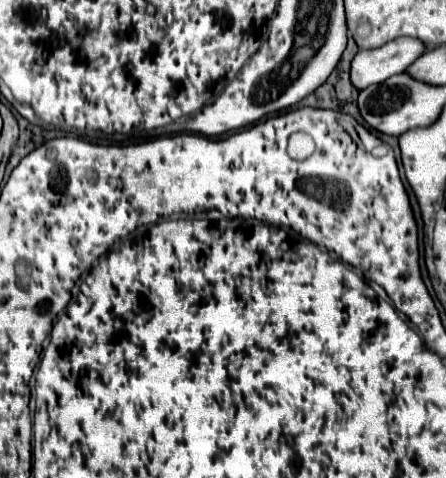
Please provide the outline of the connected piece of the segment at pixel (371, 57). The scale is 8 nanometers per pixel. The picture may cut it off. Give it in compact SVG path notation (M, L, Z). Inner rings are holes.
M398 38L398 40L394 40L394 42L384 44L384 46L378 48L378 50L360 50L360 52L354 56L352 64L350 64L350 82L352 82L358 90L364 90L364 88L370 86L370 84L382 84L382 82L388 80L390 76L404 72L422 52L424 52L422 42L418 42L418 40L414 40L414 38Z

